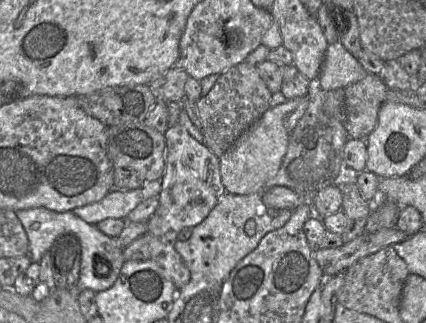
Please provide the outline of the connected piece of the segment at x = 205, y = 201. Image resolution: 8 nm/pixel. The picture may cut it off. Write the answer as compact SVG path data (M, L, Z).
M179 123L168 127L164 136L166 140L166 166L160 180L161 192L158 196L159 206L147 222L147 235L150 236L150 259L162 268L166 278L179 290L190 281L191 274L175 249L178 234L184 228L194 228L200 224L208 216L226 190L221 180L220 159L205 144L195 140Z

